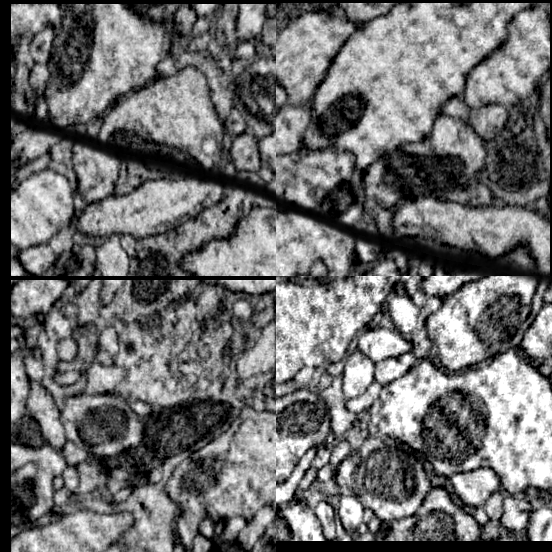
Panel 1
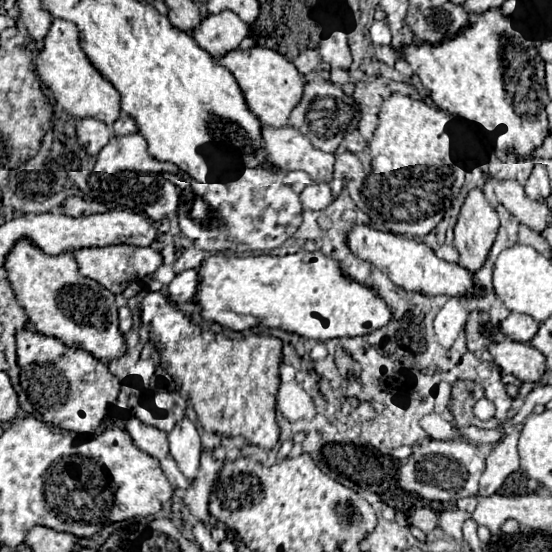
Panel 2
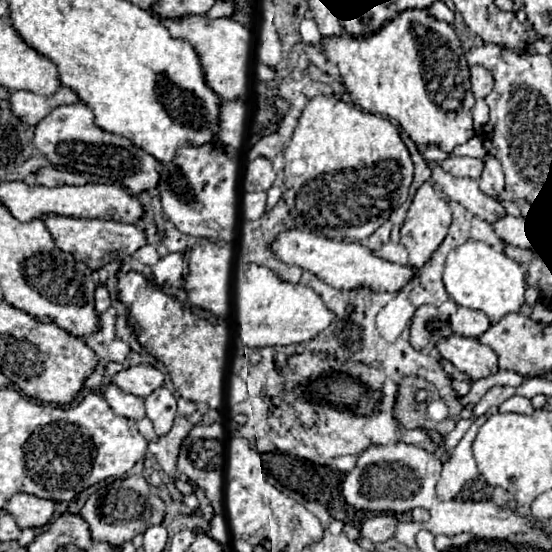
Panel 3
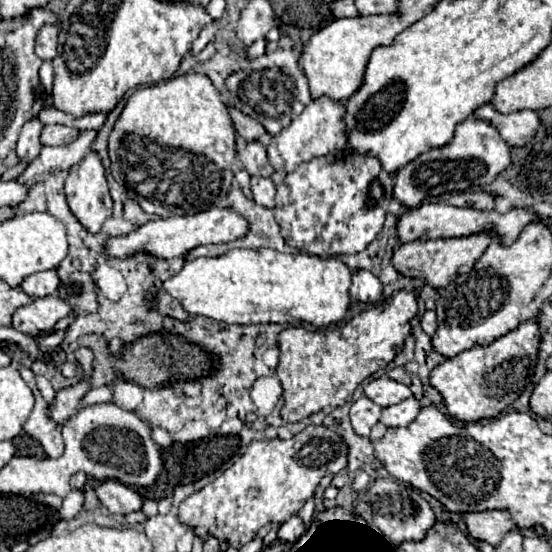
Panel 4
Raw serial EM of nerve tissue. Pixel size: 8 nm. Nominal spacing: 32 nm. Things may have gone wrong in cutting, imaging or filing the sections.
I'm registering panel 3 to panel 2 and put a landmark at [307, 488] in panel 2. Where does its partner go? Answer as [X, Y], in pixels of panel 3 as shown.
[248, 471]

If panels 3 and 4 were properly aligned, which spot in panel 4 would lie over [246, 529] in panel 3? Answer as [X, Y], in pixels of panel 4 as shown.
[243, 533]

